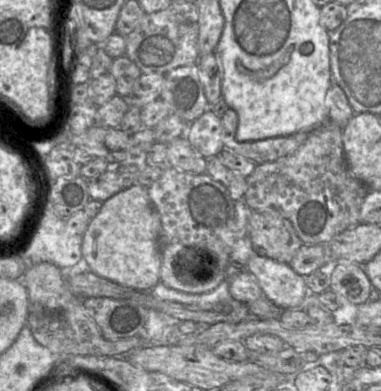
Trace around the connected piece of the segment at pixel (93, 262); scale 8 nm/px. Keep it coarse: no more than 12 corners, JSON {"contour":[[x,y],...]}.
{"contour":[[147,187],[102,202],[82,259],[140,291],[160,282],[160,216]]}

